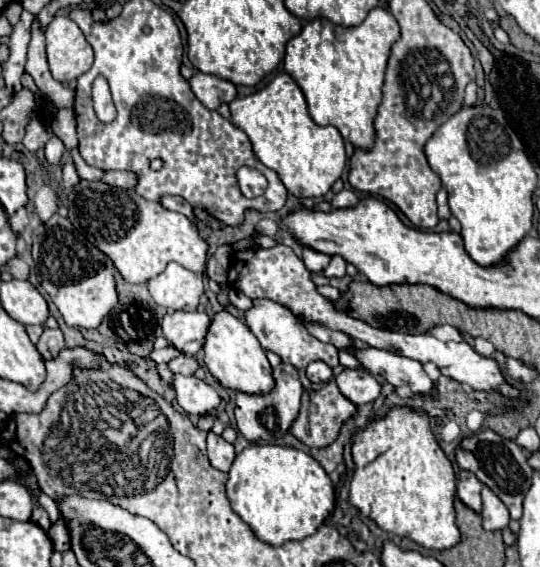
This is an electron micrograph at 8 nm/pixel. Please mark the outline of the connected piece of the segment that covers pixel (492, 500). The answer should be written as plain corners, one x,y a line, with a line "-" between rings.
483,487
481,497
483,497
483,511
481,511
483,529
487,531
505,529
509,525
509,511
503,505
503,501
489,487

